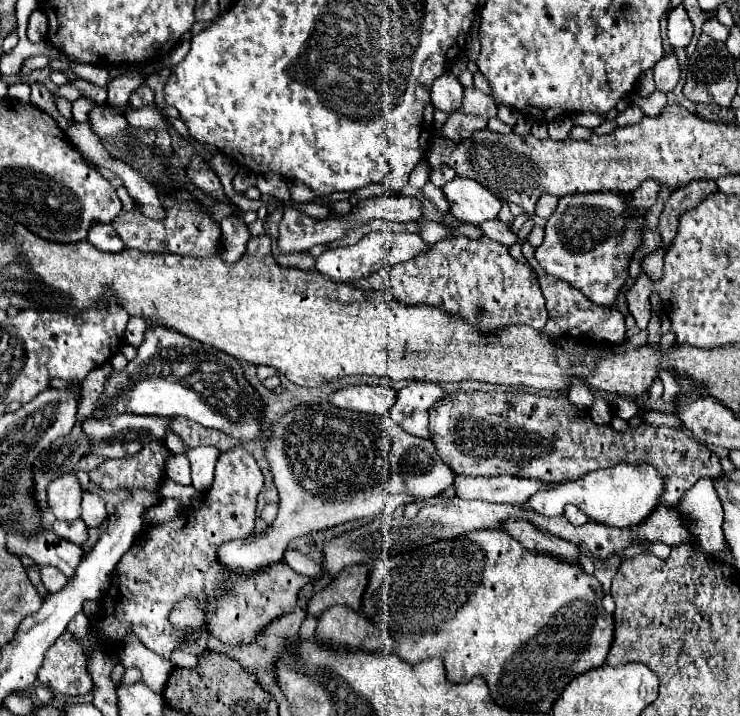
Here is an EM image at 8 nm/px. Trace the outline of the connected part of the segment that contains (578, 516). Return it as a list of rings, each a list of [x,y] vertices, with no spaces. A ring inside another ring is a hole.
[[[574,505],[565,507],[565,516],[573,525],[582,525],[589,521],[589,518]]]

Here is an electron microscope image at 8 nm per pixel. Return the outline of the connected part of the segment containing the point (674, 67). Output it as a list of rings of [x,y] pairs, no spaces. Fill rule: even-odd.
[[[670,51],[668,55],[664,55],[656,67],[654,67],[654,81],[656,81],[656,89],[658,91],[672,91],[680,81],[680,65],[676,59],[676,53]]]

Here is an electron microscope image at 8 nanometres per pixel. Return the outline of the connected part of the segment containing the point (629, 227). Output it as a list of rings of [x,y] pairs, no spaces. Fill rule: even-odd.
[[[614,193],[564,195],[560,199],[556,211],[552,213],[552,217],[546,221],[546,237],[544,237],[542,245],[534,251],[534,257],[548,275],[554,275],[566,283],[572,283],[592,303],[612,305],[618,291],[622,289],[622,285],[628,279],[628,261],[640,245],[642,225],[644,225],[642,217],[632,219],[626,213],[626,199],[622,195],[614,195]]]

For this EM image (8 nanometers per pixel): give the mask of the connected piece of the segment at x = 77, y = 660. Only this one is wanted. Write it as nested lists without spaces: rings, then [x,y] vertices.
[[[64,633],[64,637],[58,637],[56,643],[48,649],[48,653],[44,653],[44,663],[40,667],[38,679],[44,687],[54,689],[62,695],[86,695],[90,691],[90,677],[84,669],[84,653],[80,653],[80,645],[76,645],[76,641],[72,641],[70,633]]]

